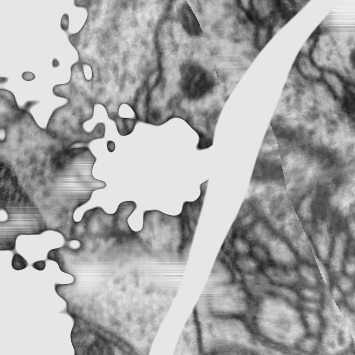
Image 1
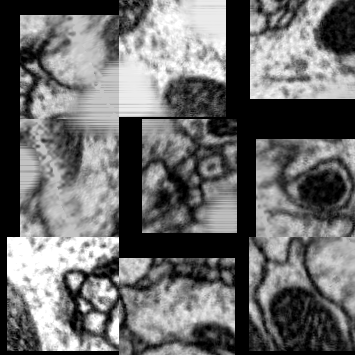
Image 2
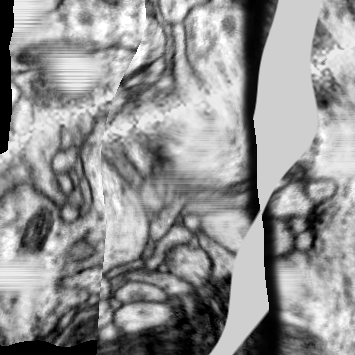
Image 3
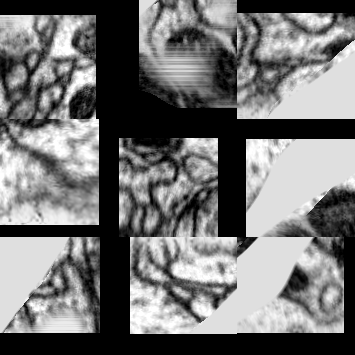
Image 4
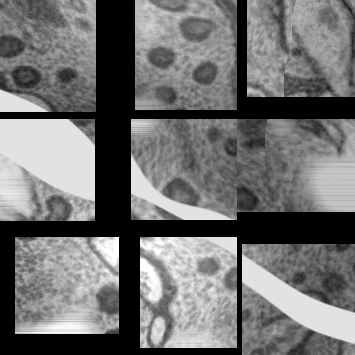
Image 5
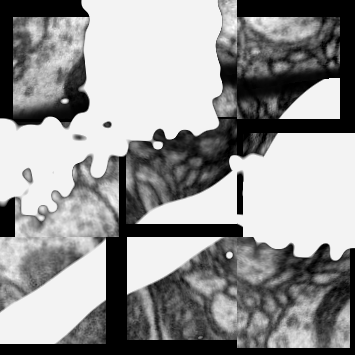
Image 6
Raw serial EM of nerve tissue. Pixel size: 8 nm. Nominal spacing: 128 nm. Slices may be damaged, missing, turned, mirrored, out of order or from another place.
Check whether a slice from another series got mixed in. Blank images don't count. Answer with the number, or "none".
5

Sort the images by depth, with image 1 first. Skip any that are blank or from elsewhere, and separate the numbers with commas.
1, 6, 3, 2, 4

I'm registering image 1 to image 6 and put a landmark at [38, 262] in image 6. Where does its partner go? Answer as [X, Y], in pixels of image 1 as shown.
[114, 304]

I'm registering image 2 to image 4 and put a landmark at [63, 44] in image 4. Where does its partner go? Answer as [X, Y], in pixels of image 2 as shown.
[218, 161]

